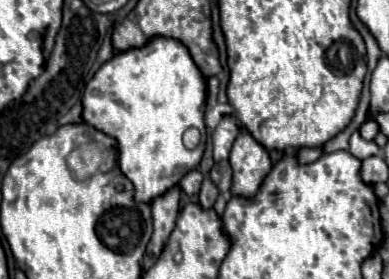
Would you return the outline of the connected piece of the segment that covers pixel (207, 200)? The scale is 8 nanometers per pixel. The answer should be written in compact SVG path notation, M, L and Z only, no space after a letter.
M209 177L203 179L203 185L201 185L201 191L199 191L199 203L207 209L207 207L213 207L215 199L219 195L219 189L215 187L215 183L211 183Z

